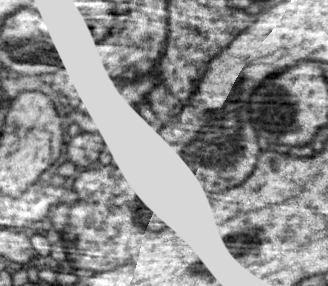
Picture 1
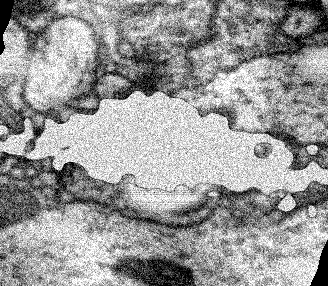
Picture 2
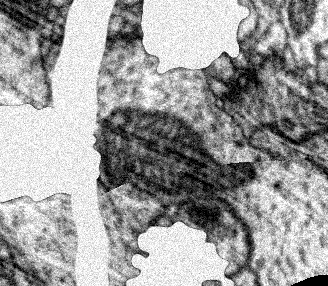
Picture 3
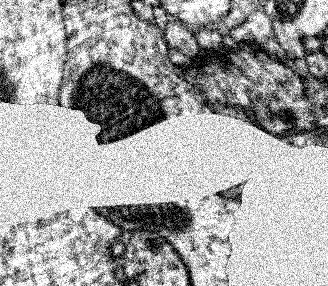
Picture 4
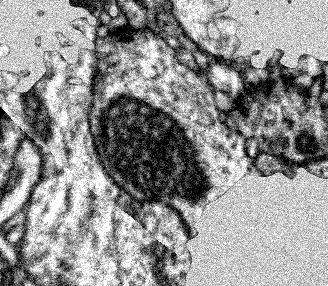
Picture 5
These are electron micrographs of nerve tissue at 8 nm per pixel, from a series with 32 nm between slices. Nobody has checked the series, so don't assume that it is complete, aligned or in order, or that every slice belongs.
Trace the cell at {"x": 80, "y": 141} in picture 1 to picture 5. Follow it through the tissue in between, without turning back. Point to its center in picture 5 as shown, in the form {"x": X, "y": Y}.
{"x": 222, "y": 77}

